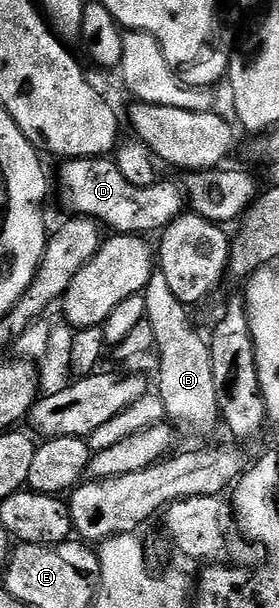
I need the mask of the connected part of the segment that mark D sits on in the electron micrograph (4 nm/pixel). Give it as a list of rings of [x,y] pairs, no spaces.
[[[103,157],[100,159],[67,159],[62,166],[62,191],[66,196],[62,203],[75,216],[86,216],[97,220],[103,228],[119,235],[142,235],[146,231],[161,232],[163,227],[168,226],[176,216],[183,214],[187,206],[187,197],[183,188],[178,183],[165,183],[159,181],[147,187],[134,187],[120,173],[117,162],[113,158]]]

